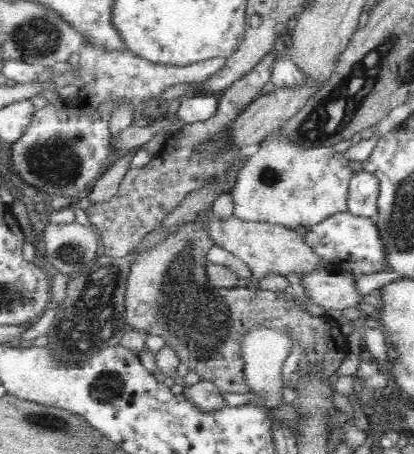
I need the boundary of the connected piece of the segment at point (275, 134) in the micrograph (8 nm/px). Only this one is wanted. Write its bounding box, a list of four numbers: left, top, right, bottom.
[231,125,355,228]

